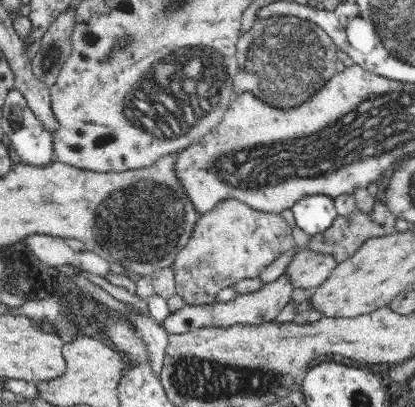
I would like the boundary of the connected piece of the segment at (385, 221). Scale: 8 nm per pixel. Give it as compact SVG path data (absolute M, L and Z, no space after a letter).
M376 201L372 215L365 214L357 209L348 217L338 216L333 224L322 233L312 235L307 248L315 252L330 254L337 262L347 260L367 240L373 237L382 237L395 233L396 216L381 202Z

